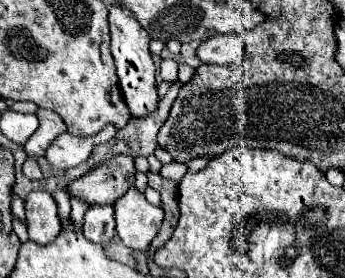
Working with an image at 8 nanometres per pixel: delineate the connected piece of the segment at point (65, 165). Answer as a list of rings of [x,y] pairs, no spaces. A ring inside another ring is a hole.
[[[114,125],[105,126],[103,133],[99,133],[99,137],[75,137],[65,131],[53,139],[53,145],[49,145],[45,157],[57,169],[71,169],[79,163],[85,163],[87,157],[91,155],[91,149],[97,143],[105,143],[115,135],[117,135],[117,129]]]

